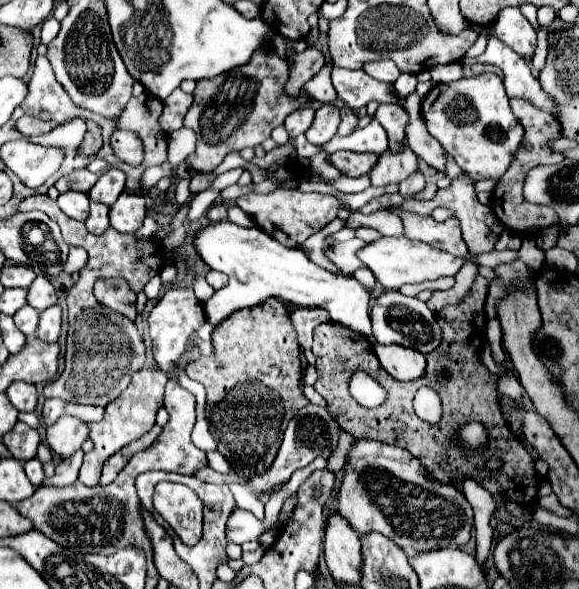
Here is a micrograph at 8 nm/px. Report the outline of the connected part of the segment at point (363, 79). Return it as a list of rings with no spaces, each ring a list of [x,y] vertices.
[[[333,66],[331,80],[337,90],[337,96],[355,112],[359,108],[367,106],[369,100],[389,102],[389,104],[399,104],[399,106],[403,106],[403,102],[405,102],[405,98],[397,96],[393,84],[373,80],[365,72],[357,76],[357,72],[353,72],[353,70]]]

